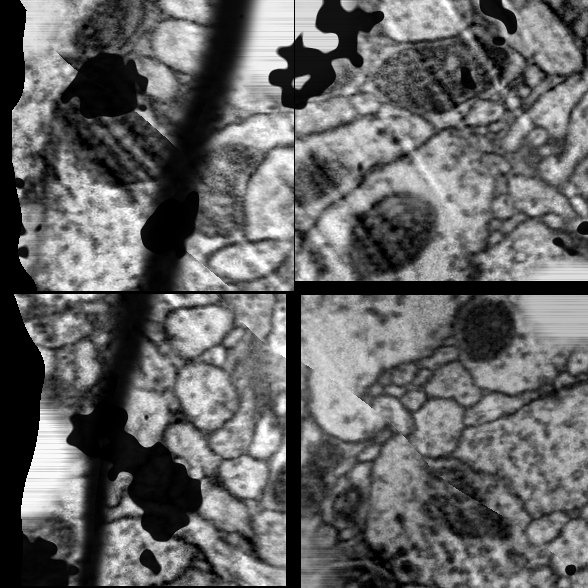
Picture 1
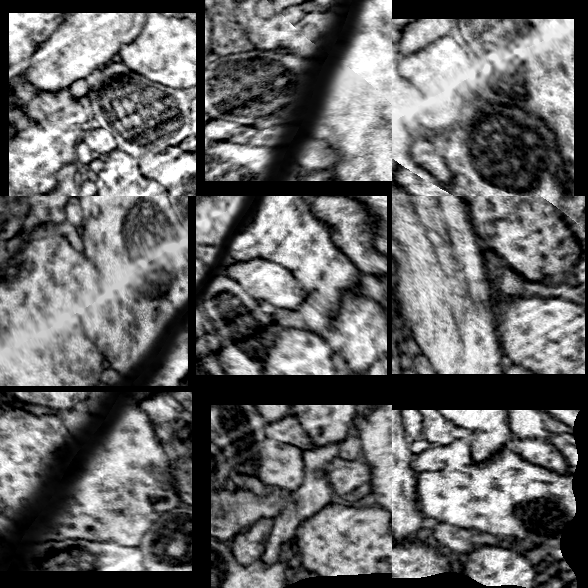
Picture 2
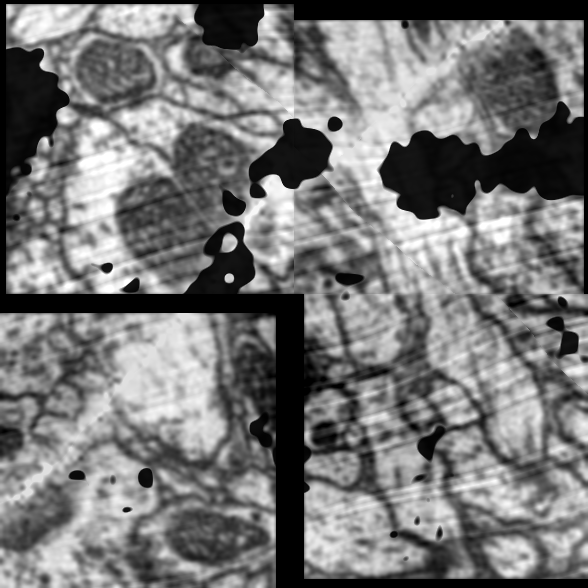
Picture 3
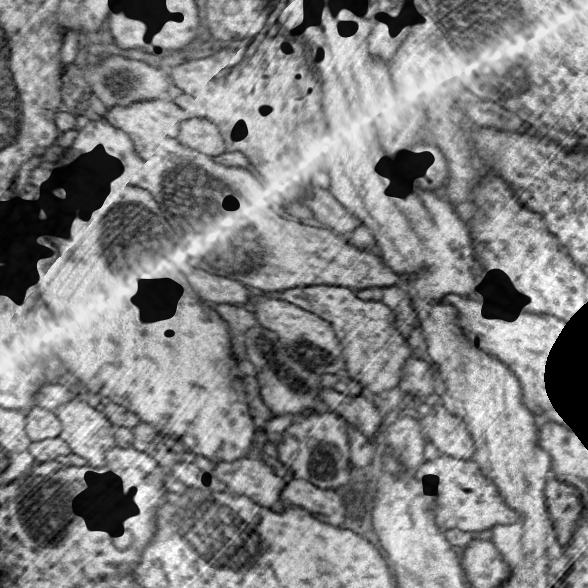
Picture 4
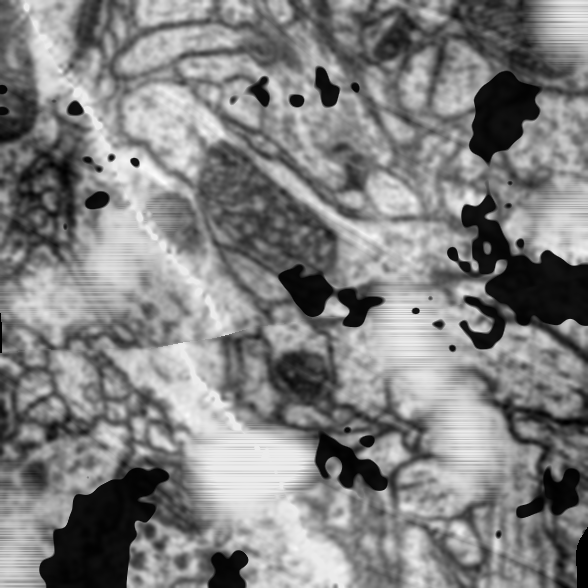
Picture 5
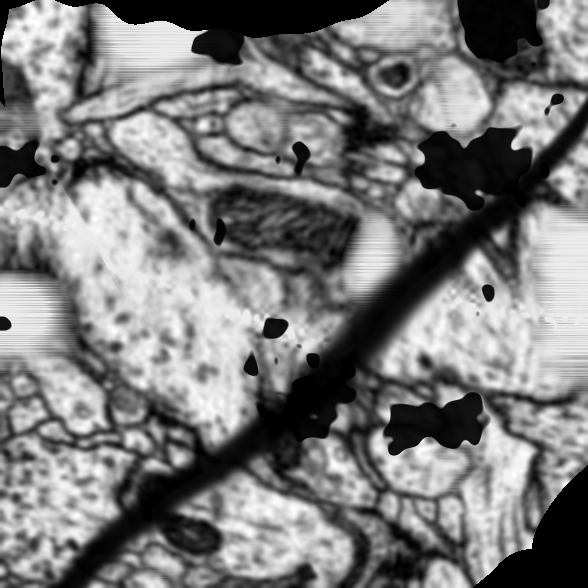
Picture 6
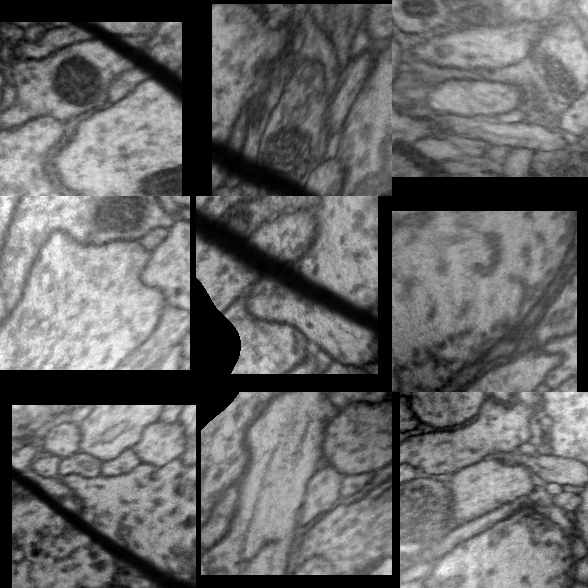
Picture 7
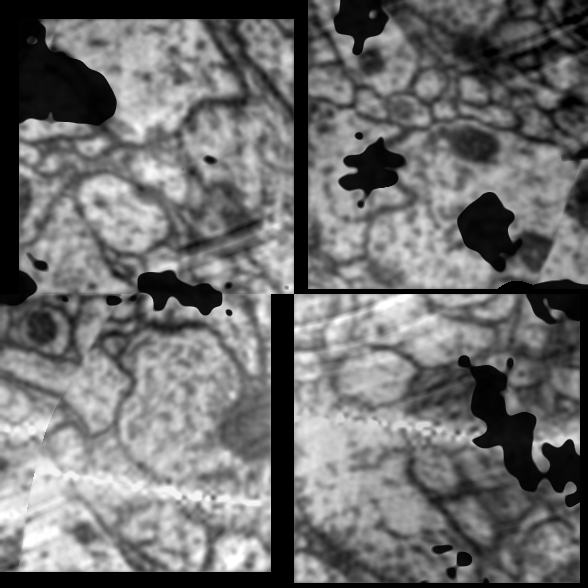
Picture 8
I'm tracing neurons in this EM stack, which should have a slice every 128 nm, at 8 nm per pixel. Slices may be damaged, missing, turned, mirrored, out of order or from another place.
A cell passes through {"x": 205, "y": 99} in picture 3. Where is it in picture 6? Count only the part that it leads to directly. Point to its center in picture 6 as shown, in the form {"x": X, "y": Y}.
{"x": 254, "y": 126}

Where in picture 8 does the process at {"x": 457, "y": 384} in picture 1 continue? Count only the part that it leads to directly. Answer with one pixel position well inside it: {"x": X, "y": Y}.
{"x": 330, "y": 83}

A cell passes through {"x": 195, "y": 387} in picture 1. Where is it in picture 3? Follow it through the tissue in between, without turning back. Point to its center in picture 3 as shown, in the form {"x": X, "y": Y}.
{"x": 319, "y": 424}

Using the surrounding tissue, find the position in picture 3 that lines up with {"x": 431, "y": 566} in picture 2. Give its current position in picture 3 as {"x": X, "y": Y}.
{"x": 468, "y": 557}

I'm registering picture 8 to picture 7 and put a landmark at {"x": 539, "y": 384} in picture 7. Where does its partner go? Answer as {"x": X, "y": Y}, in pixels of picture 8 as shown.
{"x": 328, "y": 22}

